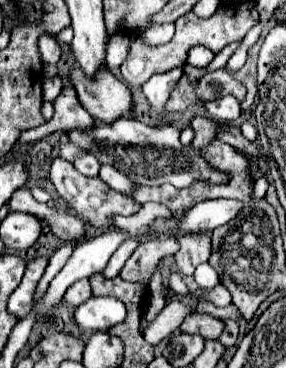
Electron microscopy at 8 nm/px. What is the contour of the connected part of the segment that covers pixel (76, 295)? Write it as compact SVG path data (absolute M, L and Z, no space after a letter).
M80 279L80 281L76 281L72 287L68 287L68 291L66 291L66 295L64 295L64 303L72 305L72 307L78 307L78 305L82 305L90 295L92 295L92 293L90 293L90 283L88 283L88 279Z

